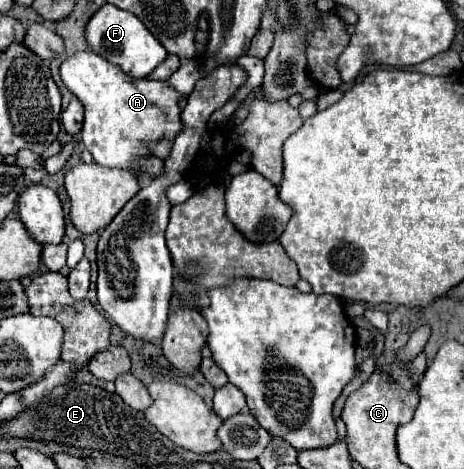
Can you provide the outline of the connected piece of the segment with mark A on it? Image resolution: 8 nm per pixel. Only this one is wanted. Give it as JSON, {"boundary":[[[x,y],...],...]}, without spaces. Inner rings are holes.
{"boundary":[[[92,51],[72,55],[60,67],[64,85],[84,103],[82,143],[92,153],[94,161],[104,167],[122,167],[136,171],[138,159],[152,155],[150,141],[174,141],[182,131],[178,93],[162,81],[140,79],[132,81],[116,65],[98,57]],[[166,89],[166,93],[164,93]],[[166,103],[166,105],[164,105]]]}

